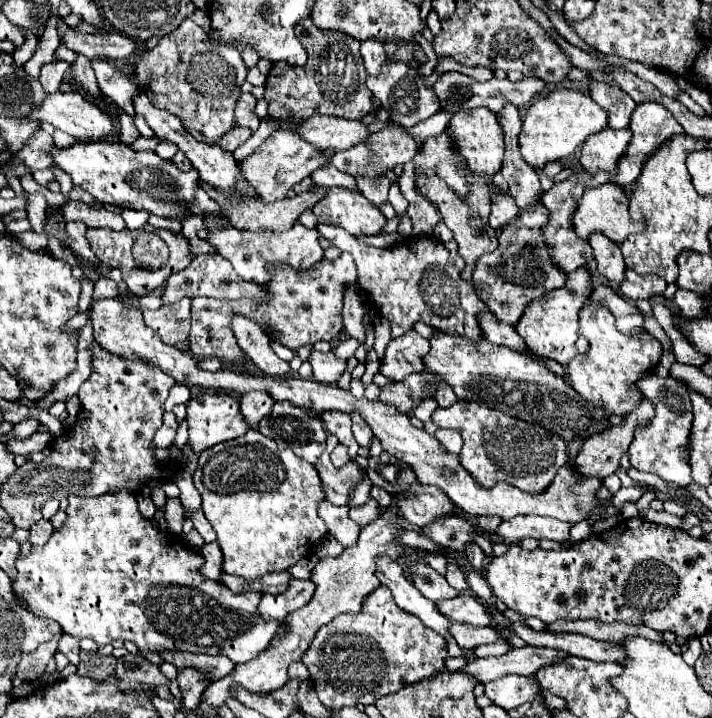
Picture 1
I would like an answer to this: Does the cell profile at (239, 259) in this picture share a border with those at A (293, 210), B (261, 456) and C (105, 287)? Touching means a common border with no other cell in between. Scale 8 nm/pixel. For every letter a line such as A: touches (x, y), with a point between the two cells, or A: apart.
A: touches (264, 228)
B: apart
C: apart

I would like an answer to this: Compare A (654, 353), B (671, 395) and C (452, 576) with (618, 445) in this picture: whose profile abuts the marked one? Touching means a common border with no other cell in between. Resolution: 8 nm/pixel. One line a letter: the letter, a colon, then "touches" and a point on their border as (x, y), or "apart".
A: touches (633, 409)
B: touches (646, 425)
C: apart

